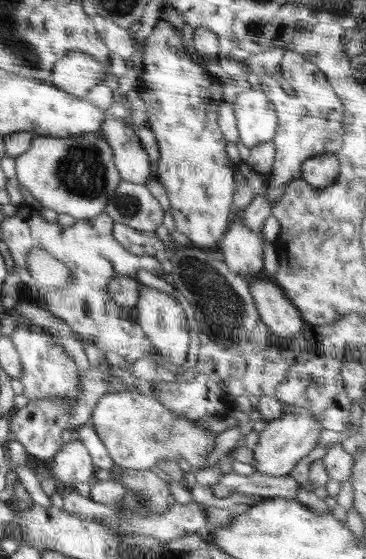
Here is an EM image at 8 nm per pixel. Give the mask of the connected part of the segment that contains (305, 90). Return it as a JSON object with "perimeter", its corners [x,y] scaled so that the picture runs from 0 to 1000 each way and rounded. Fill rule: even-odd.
{"perimeter":[[[784,91],[765,116],[770,136],[801,156],[801,170],[768,170],[773,156],[751,141],[730,138],[730,132],[705,138],[710,159],[749,188],[760,211],[760,227],[743,249],[754,270],[749,293],[740,311],[732,313],[740,320],[740,336],[724,345],[740,370],[749,369],[754,356],[776,347],[790,326],[822,318],[820,302],[836,284],[888,274],[921,275],[940,254],[940,234],[932,227],[937,191],[893,136],[806,91]]]}

